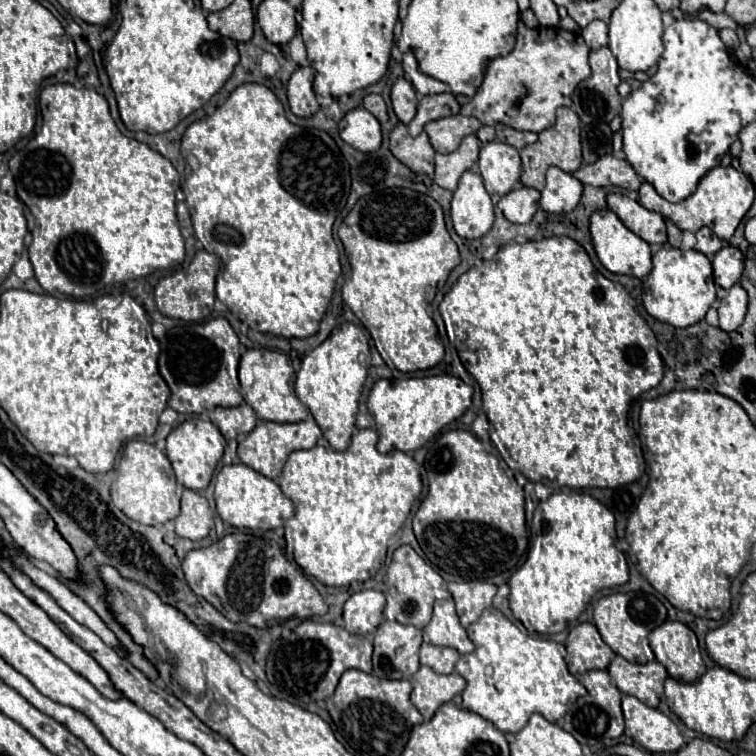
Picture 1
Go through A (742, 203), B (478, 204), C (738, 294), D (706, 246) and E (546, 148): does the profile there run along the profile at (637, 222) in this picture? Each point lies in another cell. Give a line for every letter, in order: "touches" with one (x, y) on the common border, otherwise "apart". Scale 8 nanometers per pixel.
A: touches (651, 210)
B: apart
C: apart
D: apart
E: apart

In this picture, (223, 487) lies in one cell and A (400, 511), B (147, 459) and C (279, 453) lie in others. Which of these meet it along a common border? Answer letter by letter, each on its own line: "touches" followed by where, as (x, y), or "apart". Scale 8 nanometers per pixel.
A: touches (290, 500)
B: apart
C: touches (259, 472)

